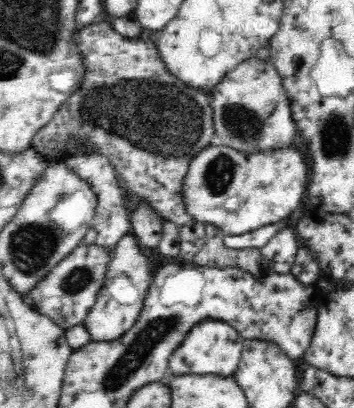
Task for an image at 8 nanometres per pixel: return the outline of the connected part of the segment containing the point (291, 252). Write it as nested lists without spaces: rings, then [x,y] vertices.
[[[285,227],[276,232],[265,246],[262,246],[262,268],[269,271],[286,273],[293,266],[300,240],[297,231]]]

